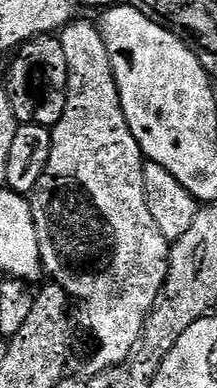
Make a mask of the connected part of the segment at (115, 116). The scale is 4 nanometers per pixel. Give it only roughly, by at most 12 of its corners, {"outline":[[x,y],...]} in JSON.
{"outline":[[96,22],[31,196],[94,372],[137,350],[171,241]]}

